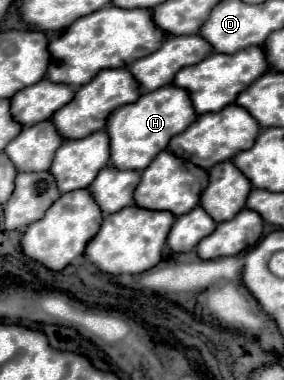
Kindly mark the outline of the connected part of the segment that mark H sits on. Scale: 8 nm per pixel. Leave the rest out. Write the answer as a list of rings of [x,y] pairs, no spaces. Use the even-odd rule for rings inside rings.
[[[174,85],[144,93],[138,101],[118,107],[110,113],[106,123],[106,133],[110,137],[110,165],[114,169],[146,169],[150,161],[168,147],[168,141],[176,133],[182,133],[194,119],[196,113],[192,113],[188,93],[184,93],[184,89],[176,89]]]

